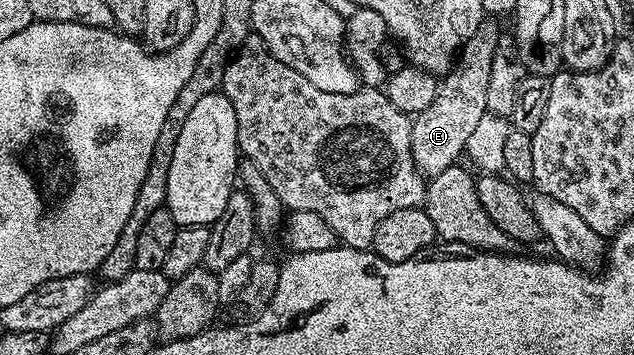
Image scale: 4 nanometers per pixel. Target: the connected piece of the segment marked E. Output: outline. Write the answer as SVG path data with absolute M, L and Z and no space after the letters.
M494 19L483 20L480 28L474 32L472 39L454 58L449 73L438 81L436 99L424 111L413 118L412 159L418 172L429 179L440 175L449 165L459 160L458 156L471 144L471 139L480 119L486 115L488 107L488 75L492 75L492 55L500 40L498 25Z

